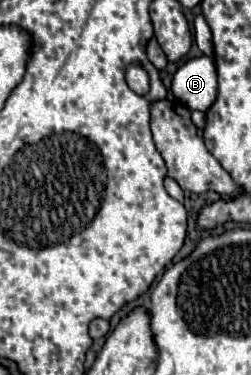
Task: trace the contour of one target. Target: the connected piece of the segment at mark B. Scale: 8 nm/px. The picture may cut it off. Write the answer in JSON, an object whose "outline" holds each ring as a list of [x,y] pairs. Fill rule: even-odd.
{"outline":[[[199,56],[187,60],[175,72],[171,92],[189,110],[207,112],[217,96],[217,68],[213,58]]]}

